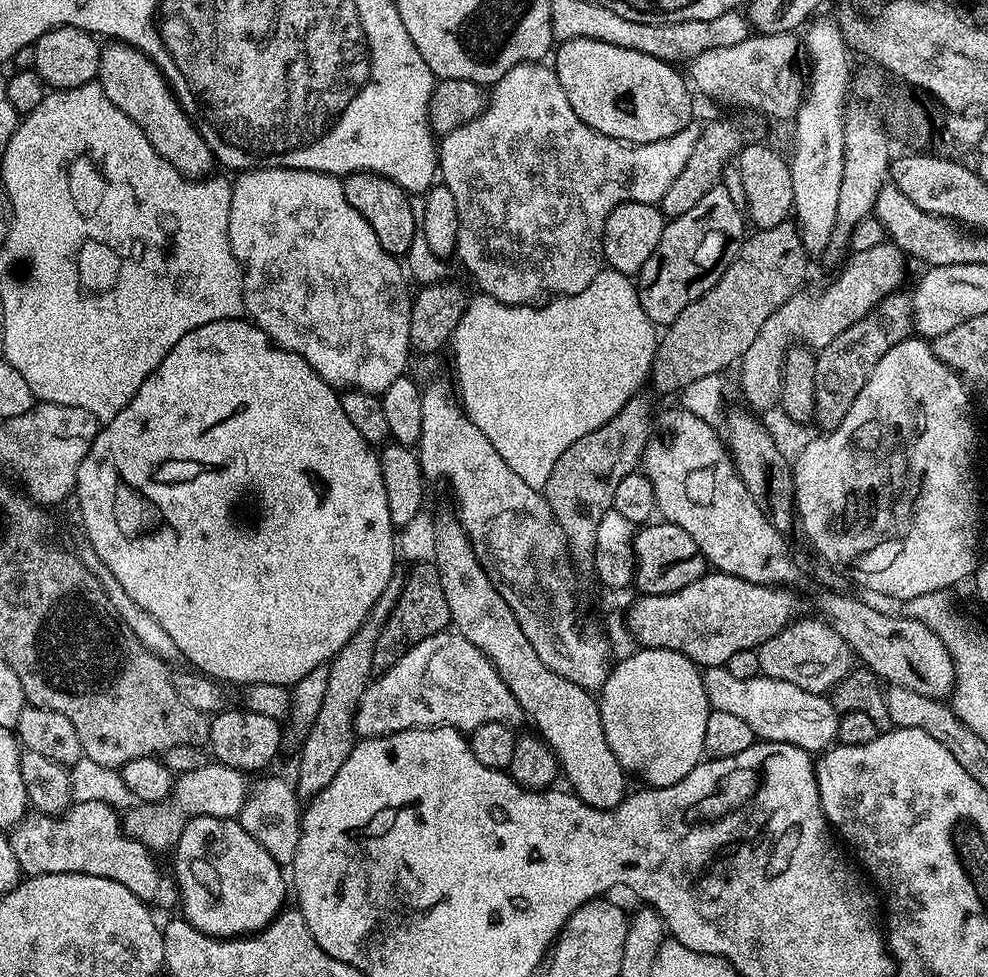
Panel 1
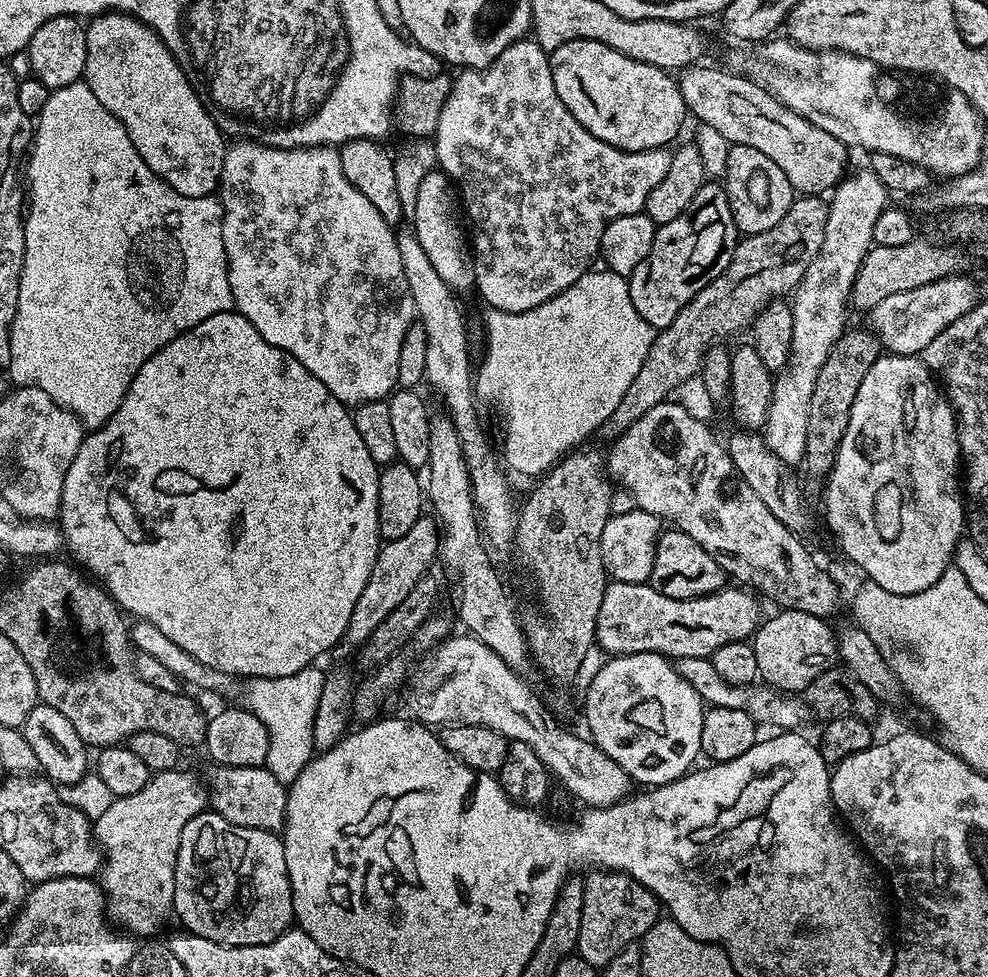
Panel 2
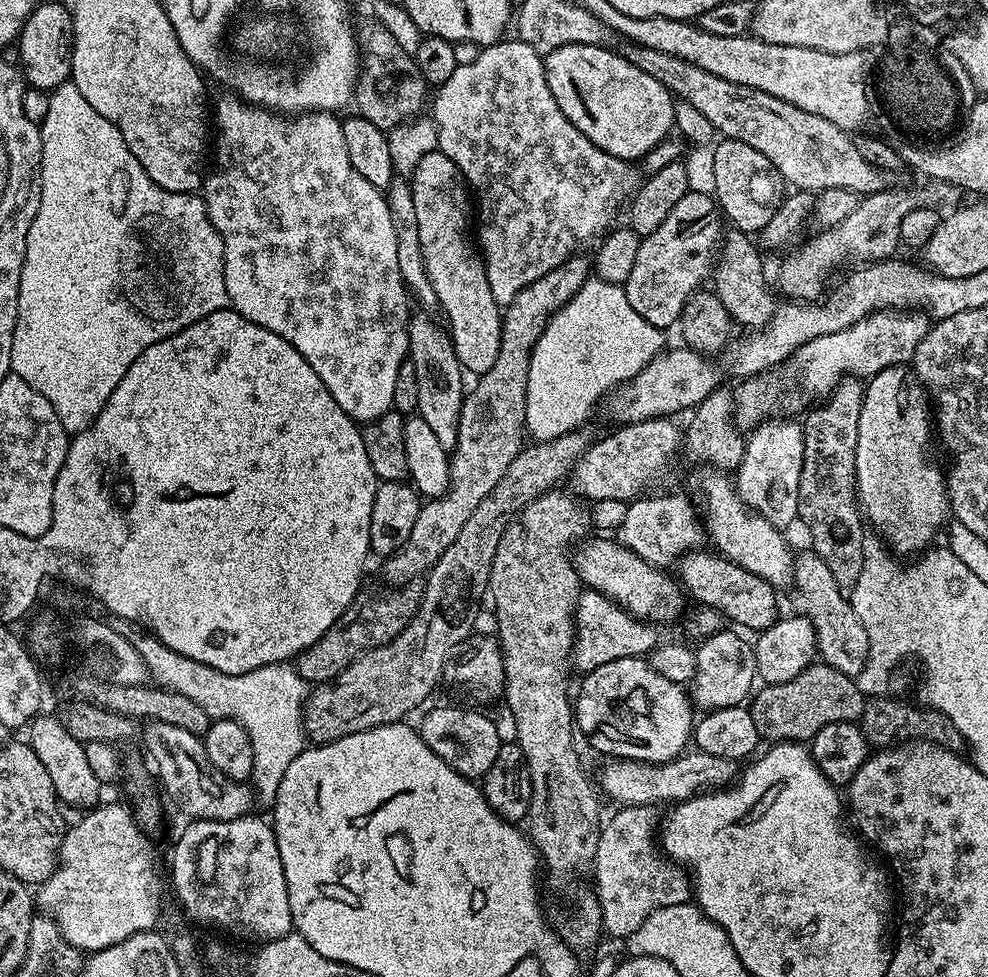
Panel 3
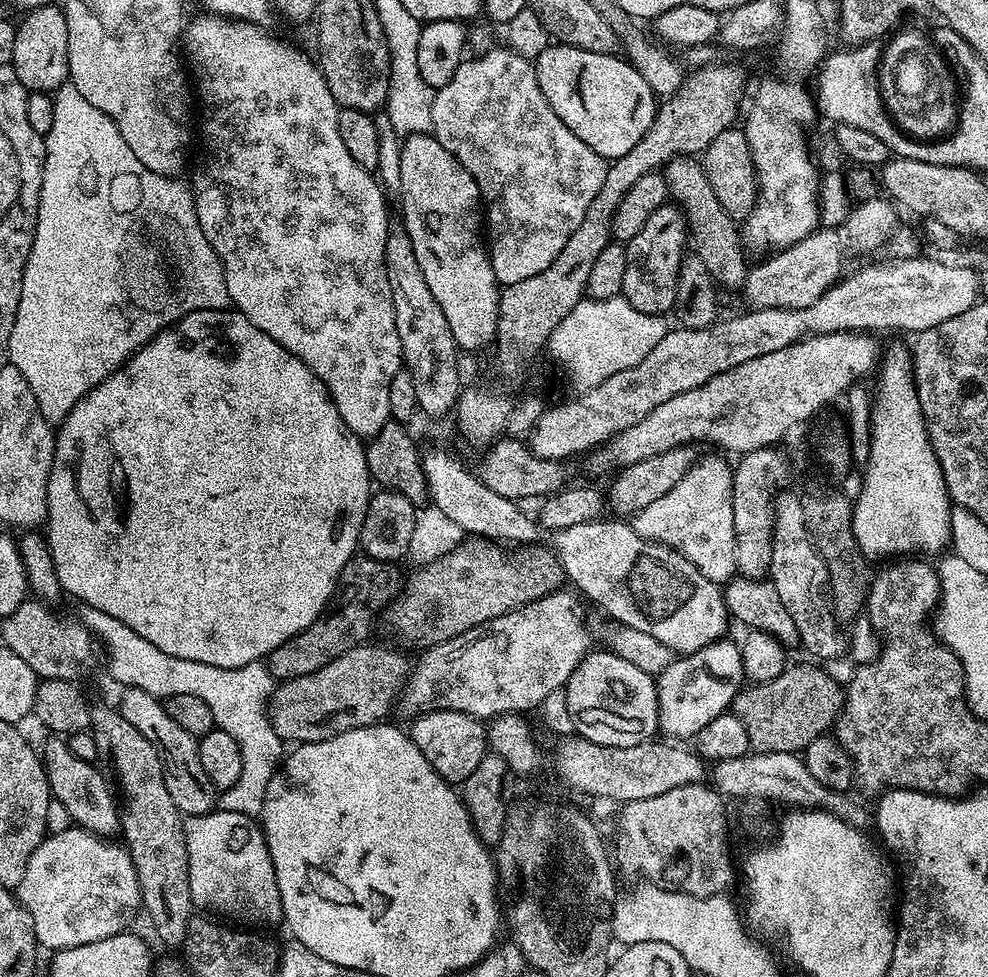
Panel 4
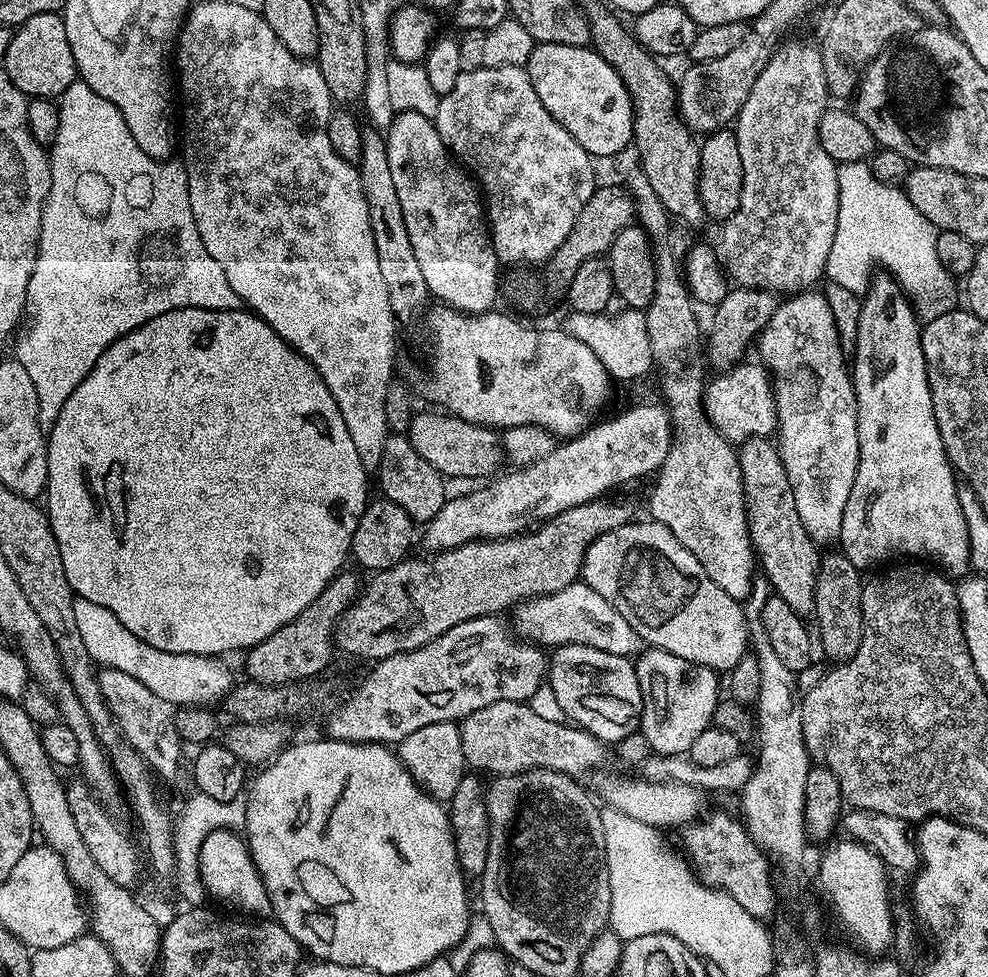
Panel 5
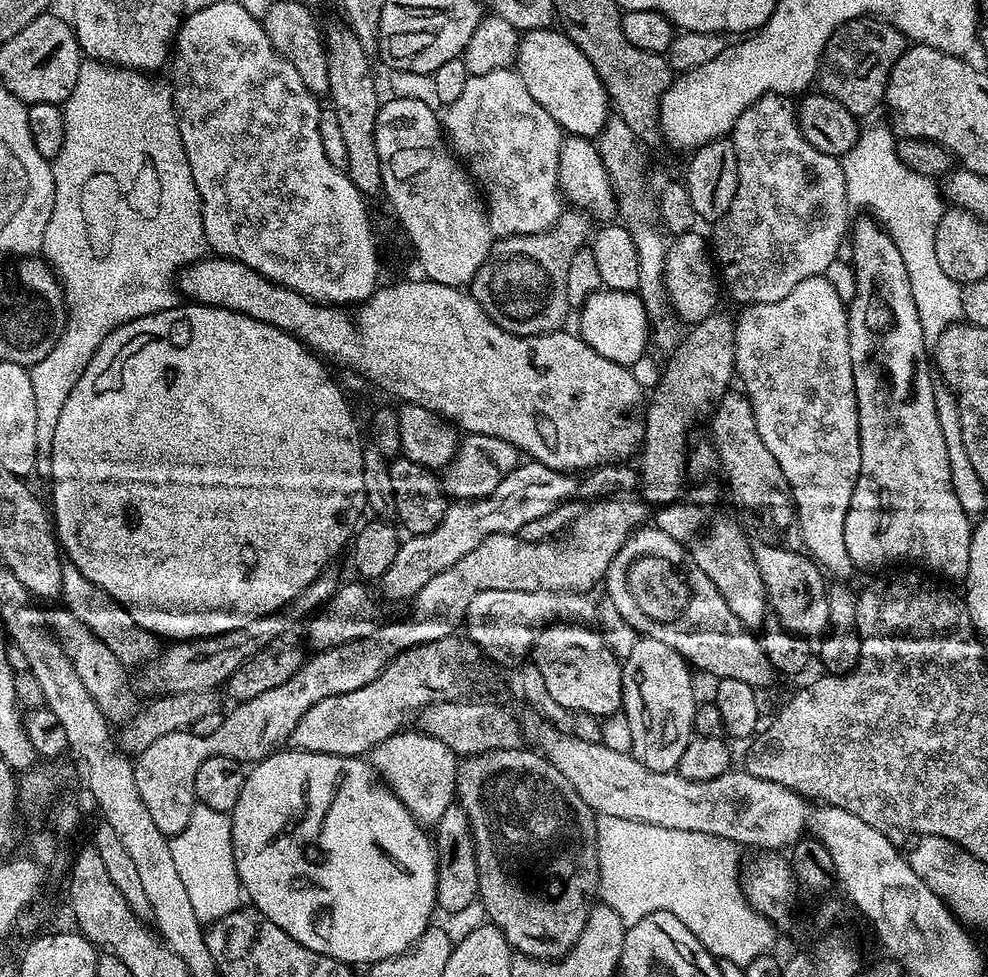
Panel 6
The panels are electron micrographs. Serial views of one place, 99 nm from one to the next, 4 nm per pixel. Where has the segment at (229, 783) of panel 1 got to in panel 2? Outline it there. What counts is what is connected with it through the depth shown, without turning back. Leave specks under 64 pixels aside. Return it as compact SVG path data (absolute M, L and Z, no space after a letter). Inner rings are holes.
M175 767L168 772L152 774L142 790L126 797L115 797L102 817L94 820L94 835L102 853L98 883L106 897L106 915L113 925L127 930L136 938L155 937L152 935L167 922L168 916L170 920L173 915L172 903L176 889L174 874L182 830L186 830L186 822L190 822L190 818L205 811L210 804L205 785L197 777L196 781L190 773L180 771L179 767Z

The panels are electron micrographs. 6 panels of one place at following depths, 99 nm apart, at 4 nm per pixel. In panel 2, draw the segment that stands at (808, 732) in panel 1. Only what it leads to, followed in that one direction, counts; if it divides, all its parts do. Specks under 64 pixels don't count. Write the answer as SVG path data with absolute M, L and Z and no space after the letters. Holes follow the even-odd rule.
M709 657L682 658L676 660L675 665L677 674L682 678L686 678L686 682L690 682L690 686L694 686L694 690L698 690L698 694L704 699L704 703L708 708L746 710L746 714L750 714L750 718L754 718L756 725L764 726L764 724L769 724L770 727L776 728L772 730L799 729L801 727L799 724L804 720L804 712L806 716L806 704L803 699L792 694L778 692L775 688L769 688L763 682L753 682L751 684L726 682L718 674L718 670L714 670Z

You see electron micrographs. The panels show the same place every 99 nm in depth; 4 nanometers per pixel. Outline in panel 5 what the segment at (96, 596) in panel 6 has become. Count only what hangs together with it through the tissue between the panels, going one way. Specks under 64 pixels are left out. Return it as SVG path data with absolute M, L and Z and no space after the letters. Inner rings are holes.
M77 598L74 602L74 619L78 630L82 633L82 643L90 650L90 658L100 668L122 670L122 674L130 674L130 678L138 678L142 686L150 686L158 698L173 706L193 703L194 698L203 705L212 701L223 701L234 687L232 672L224 665L225 661L211 656L195 656L194 654L174 654L166 650L158 650L150 646L142 638L130 634L118 618L106 606L98 606L98 602L86 602Z

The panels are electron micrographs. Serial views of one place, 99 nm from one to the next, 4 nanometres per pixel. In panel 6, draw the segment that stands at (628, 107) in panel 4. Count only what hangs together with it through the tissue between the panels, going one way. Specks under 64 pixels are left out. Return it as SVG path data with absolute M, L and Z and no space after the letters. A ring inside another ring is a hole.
M551 27L523 33L516 48L514 71L526 82L526 90L530 90L534 102L538 102L568 136L599 137L610 110L608 92L594 66L590 66L590 58L574 46L563 30Z

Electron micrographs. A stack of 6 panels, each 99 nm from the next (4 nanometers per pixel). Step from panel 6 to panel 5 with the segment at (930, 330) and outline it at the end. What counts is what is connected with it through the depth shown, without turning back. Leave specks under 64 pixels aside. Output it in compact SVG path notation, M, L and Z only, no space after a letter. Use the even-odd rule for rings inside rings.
M859 160L838 167L838 230L834 230L834 246L830 246L824 276L832 279L842 291L852 292L856 288L856 280L864 276L864 256L872 256L874 263L881 264L884 267L881 269L895 276L900 287L918 305L919 315L925 321L957 307L957 281L941 266L938 258L937 228L930 222L930 218L926 218L926 214L922 214L922 210L918 210L918 206L914 206L903 187L878 182L871 167L865 161Z

